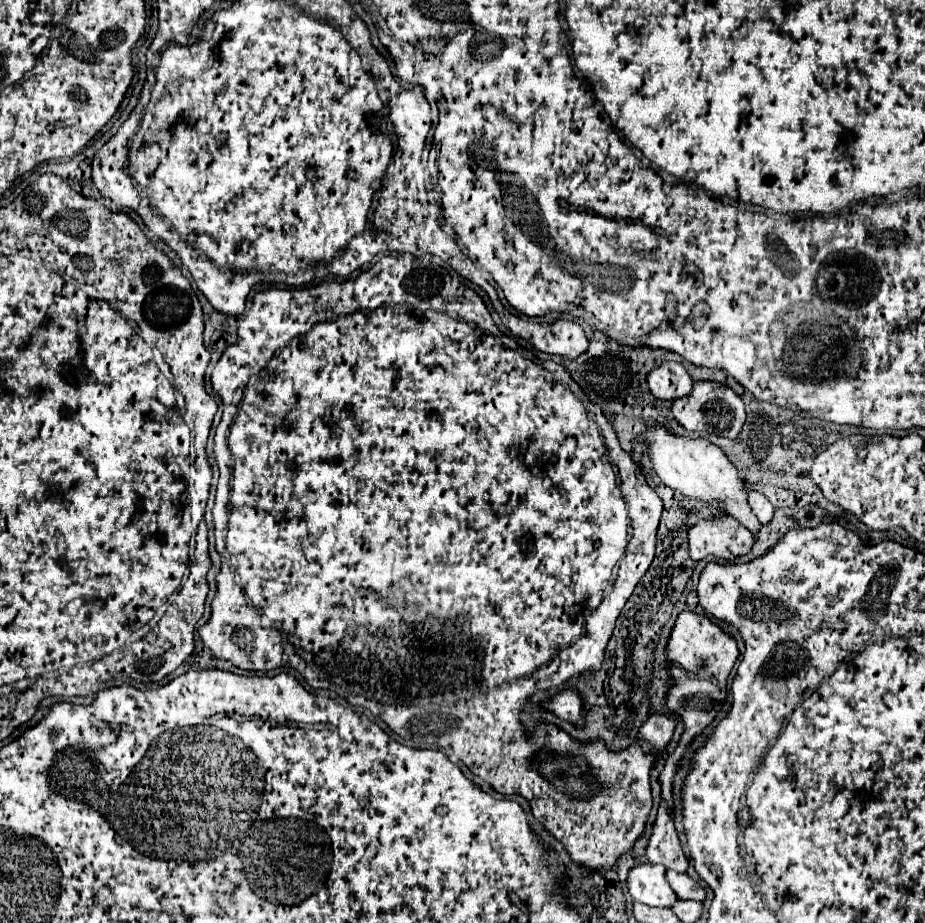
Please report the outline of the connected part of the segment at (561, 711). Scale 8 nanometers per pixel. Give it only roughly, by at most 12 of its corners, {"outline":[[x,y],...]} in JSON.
{"outline":[[563,690],[545,708],[583,726],[581,698]]}

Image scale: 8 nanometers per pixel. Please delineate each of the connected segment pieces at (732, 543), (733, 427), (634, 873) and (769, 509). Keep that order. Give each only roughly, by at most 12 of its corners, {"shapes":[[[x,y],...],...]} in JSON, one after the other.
{"shapes":[[[733,516],[693,524],[693,560],[749,554],[753,534]],[[693,382],[671,412],[689,432],[735,438],[743,400],[725,384]],[[639,864],[627,876],[633,900],[669,906],[677,896],[665,866]],[[757,490],[747,492],[753,514],[767,524],[775,508]]]}

